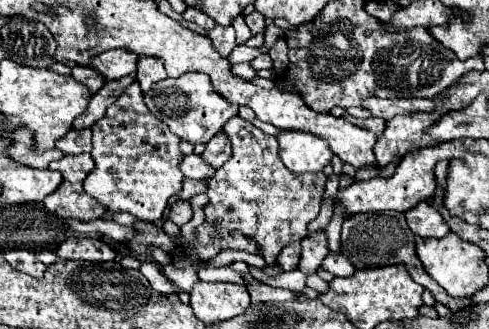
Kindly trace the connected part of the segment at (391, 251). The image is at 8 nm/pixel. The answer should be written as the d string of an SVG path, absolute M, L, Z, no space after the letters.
M385 211L385 213L357 213L353 217L347 217L345 223L343 223L343 229L341 229L341 255L345 255L353 263L355 269L369 269L369 267L377 267L377 265L403 263L407 267L407 271L411 273L413 281L423 285L425 289L429 289L431 295L439 303L447 305L451 311L459 311L459 309L467 307L467 305L471 305L469 299L453 299L453 297L449 297L449 293L445 293L445 289L441 285L437 285L437 281L433 281L425 273L419 257L415 255L413 233L409 231L403 213Z

